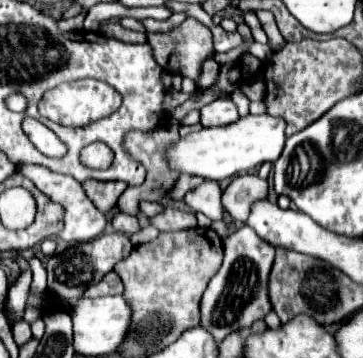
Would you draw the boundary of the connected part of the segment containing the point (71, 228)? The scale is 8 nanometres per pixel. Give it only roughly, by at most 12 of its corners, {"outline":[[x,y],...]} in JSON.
{"outline":[[22,165],[44,195],[66,209],[60,239],[86,243],[104,233],[104,213],[70,175]]}

